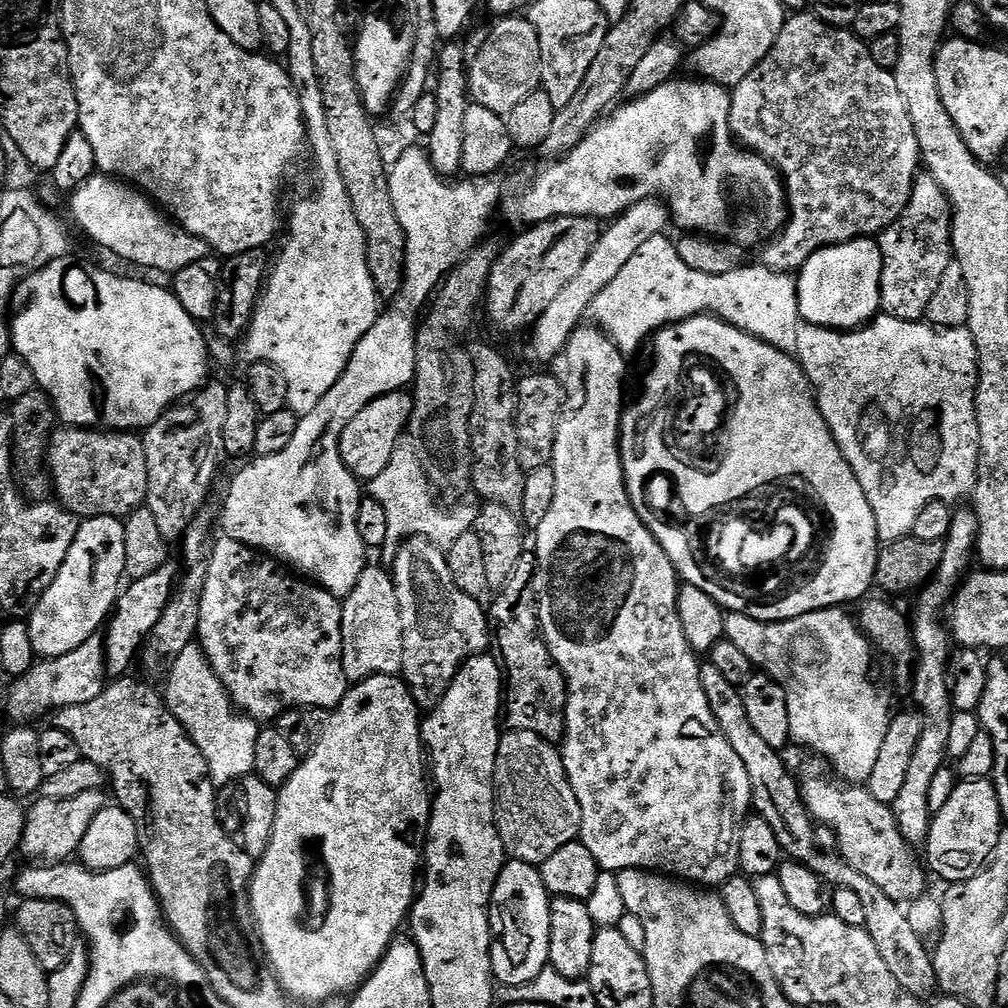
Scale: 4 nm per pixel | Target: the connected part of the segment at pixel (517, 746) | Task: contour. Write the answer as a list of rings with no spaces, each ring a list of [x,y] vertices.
[[[505,731],[501,735],[496,755],[494,783],[496,786],[494,823],[502,838],[505,853],[511,859],[539,866],[546,862],[546,858],[550,858],[550,854],[562,850],[562,846],[579,837],[582,806],[578,806],[578,798],[574,798],[574,790],[564,769],[564,758],[558,751],[557,745],[547,744],[545,740],[529,732]]]

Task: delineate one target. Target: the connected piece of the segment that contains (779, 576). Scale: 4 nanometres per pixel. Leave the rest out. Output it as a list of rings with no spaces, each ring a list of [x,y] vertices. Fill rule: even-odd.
[[[711,314],[691,316],[688,320],[660,329],[654,337],[654,343],[656,343],[656,361],[652,364],[653,374],[657,378],[663,378],[672,376],[676,372],[684,372],[684,380],[680,380],[680,404],[684,404],[684,400],[688,400],[688,396],[684,396],[684,392],[688,392],[688,372],[696,372],[696,376],[692,376],[692,380],[696,380],[696,408],[700,408],[700,396],[704,396],[704,392],[708,392],[708,408],[704,408],[704,412],[696,412],[696,416],[708,416],[708,420],[712,420],[712,428],[716,428],[716,436],[708,435],[708,440],[696,440],[696,444],[700,444],[700,448],[692,448],[692,452],[696,452],[696,456],[700,456],[700,460],[704,460],[704,468],[708,468],[708,472],[696,472],[696,468],[684,468],[684,464],[680,464],[680,452],[676,452],[676,448],[680,448],[680,444],[684,444],[684,448],[688,448],[688,436],[684,436],[684,440],[676,440],[676,436],[672,436],[672,444],[664,444],[664,436],[658,435],[658,430],[650,430],[650,410],[652,403],[658,398],[657,385],[656,388],[652,384],[646,385],[637,394],[636,401],[633,404],[631,401],[625,407],[624,414],[620,418],[620,457],[624,463],[624,481],[628,487],[628,497],[632,503],[632,509],[638,514],[638,518],[642,518],[642,522],[648,527],[650,534],[654,534],[654,538],[676,568],[679,579],[698,586],[698,590],[706,590],[706,594],[710,594],[710,598],[714,598],[714,602],[718,602],[720,607],[728,612],[741,612],[767,624],[798,618],[802,614],[810,614],[814,610],[848,606],[851,600],[863,601],[871,593],[868,591],[873,591],[875,581],[878,537],[874,510],[870,506],[870,502],[866,502],[866,494],[862,490],[854,470],[850,470],[850,462],[846,462],[838,442],[833,438],[830,426],[822,418],[820,407],[817,406],[812,391],[812,384],[795,355],[778,350]],[[704,563],[708,563],[710,571],[725,572],[726,575],[733,576],[736,580],[730,581],[728,588],[715,588],[712,585],[712,576],[708,573],[708,568]],[[751,572],[756,576],[764,576],[764,584],[760,580],[740,580],[743,576],[750,575]]]

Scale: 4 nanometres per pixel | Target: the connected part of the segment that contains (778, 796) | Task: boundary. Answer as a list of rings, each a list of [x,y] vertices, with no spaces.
[[[705,661],[700,665],[702,678],[702,691],[706,693],[706,702],[710,702],[710,714],[714,714],[714,722],[718,722],[718,730],[730,742],[734,754],[742,758],[742,766],[746,766],[746,775],[750,778],[750,794],[755,815],[761,816],[774,830],[778,837],[778,846],[781,853],[789,861],[796,861],[816,875],[825,885],[832,884],[833,889],[845,888],[854,890],[862,902],[862,911],[866,913],[864,928],[874,938],[874,946],[878,946],[878,954],[886,961],[890,974],[898,981],[898,986],[919,1000],[935,997],[938,992],[936,971],[932,961],[932,952],[926,945],[925,937],[919,936],[910,927],[910,918],[907,911],[886,890],[874,886],[866,874],[858,874],[850,862],[836,852],[824,852],[816,844],[817,825],[813,816],[804,805],[800,793],[800,781],[797,773],[788,769],[781,753],[774,746],[769,746],[754,730],[750,718],[746,718],[746,706],[742,703],[742,694],[737,685],[726,682],[722,673]]]

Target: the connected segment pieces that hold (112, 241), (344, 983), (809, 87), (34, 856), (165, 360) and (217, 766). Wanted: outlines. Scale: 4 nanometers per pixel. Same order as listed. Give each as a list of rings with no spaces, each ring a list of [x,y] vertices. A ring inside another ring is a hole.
[[[103,174],[91,176],[71,193],[72,214],[81,230],[100,248],[140,268],[175,274],[210,254],[208,243],[169,218],[139,188]]]
[[[371,676],[353,683],[340,705],[329,715],[326,734],[322,734],[322,742],[318,742],[316,749],[299,761],[294,774],[284,783],[284,787],[279,789],[276,797],[278,810],[274,818],[270,846],[255,865],[250,885],[250,899],[252,917],[256,919],[256,932],[260,935],[264,954],[268,957],[281,988],[293,1001],[303,1001],[305,1005],[311,1006],[320,1004],[331,996],[340,996],[343,992],[355,993],[378,966],[378,962],[384,957],[393,940],[397,939],[399,932],[396,931],[399,930],[400,923],[403,920],[405,923],[409,919],[412,902],[418,895],[422,849],[428,834],[428,819],[432,816],[430,784],[426,779],[426,749],[420,738],[421,723],[421,709],[400,676]]]
[[[792,14],[785,19],[784,29],[778,34],[778,42],[770,50],[770,54],[766,57],[757,68],[745,78],[741,84],[737,84],[735,88],[731,89],[730,95],[732,98],[732,109],[730,110],[730,124],[732,126],[732,135],[736,137],[737,141],[743,147],[753,151],[759,152],[761,156],[766,160],[772,161],[776,165],[785,185],[787,185],[788,193],[788,207],[790,209],[788,213],[788,221],[784,223],[784,227],[780,229],[778,235],[767,241],[763,245],[762,251],[764,251],[764,260],[762,260],[763,267],[774,270],[775,272],[787,272],[789,274],[799,273],[800,267],[804,265],[814,255],[818,250],[823,248],[829,248],[835,244],[845,244],[851,240],[859,240],[861,238],[876,238],[879,237],[880,233],[884,231],[885,228],[891,226],[894,221],[899,218],[899,216],[904,215],[904,211],[908,209],[908,203],[912,197],[912,191],[916,185],[916,178],[918,173],[922,168],[922,157],[920,155],[920,147],[918,146],[918,138],[914,134],[914,126],[910,122],[910,110],[906,110],[906,98],[902,98],[902,90],[898,90],[898,82],[896,81],[895,75],[891,71],[883,69],[882,66],[878,66],[877,62],[874,62],[874,58],[871,57],[871,50],[869,45],[863,40],[859,40],[855,32],[851,30],[845,30],[843,28],[832,28],[828,24],[824,24],[823,21],[815,14],[809,14],[809,16],[804,16],[808,14]]]
[[[94,789],[66,801],[37,799],[37,804],[33,808],[29,807],[26,812],[19,855],[29,856],[32,862],[43,861],[48,866],[71,861],[80,849],[82,838],[86,838],[86,830],[90,830],[90,822],[94,822],[94,818],[98,818],[98,814],[106,807],[104,794],[101,789]],[[43,856],[44,860],[40,860]]]
[[[71,255],[60,257],[50,262],[31,276],[26,277],[18,285],[19,291],[36,292],[24,304],[20,313],[13,315],[11,325],[11,347],[15,355],[23,357],[34,374],[39,391],[45,392],[55,408],[57,417],[65,425],[74,428],[94,428],[97,430],[111,430],[113,432],[131,432],[146,430],[167,412],[173,404],[179,404],[193,392],[204,387],[209,379],[210,357],[208,355],[208,340],[200,333],[201,325],[182,310],[182,302],[178,302],[176,295],[167,287],[159,288],[156,284],[147,284],[144,280],[123,280],[112,272],[103,272],[92,264],[83,264],[80,260],[72,260]]]
[[[193,642],[186,646],[172,661],[168,671],[170,674],[168,688],[164,690],[165,703],[178,718],[191,741],[202,751],[212,783],[218,788],[227,787],[235,780],[253,775],[254,746],[258,742],[261,725],[251,716],[237,711],[199,645]]]

